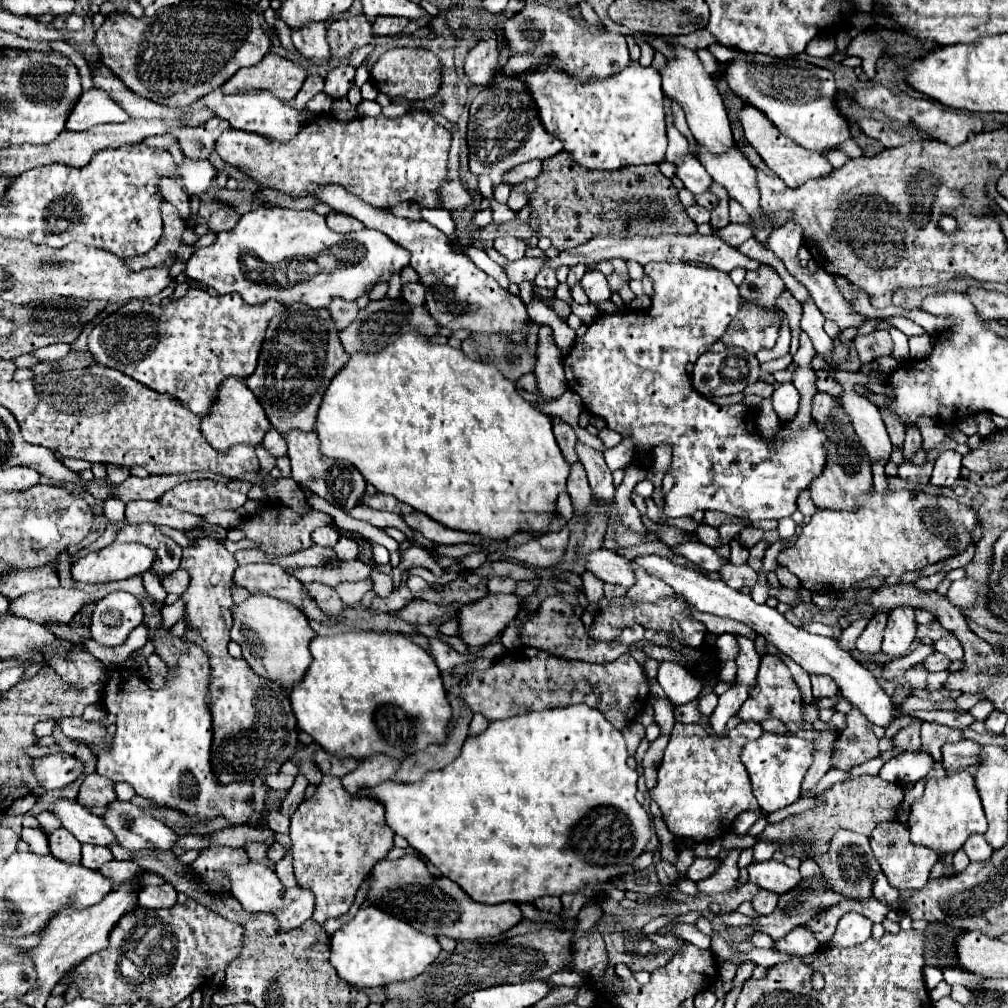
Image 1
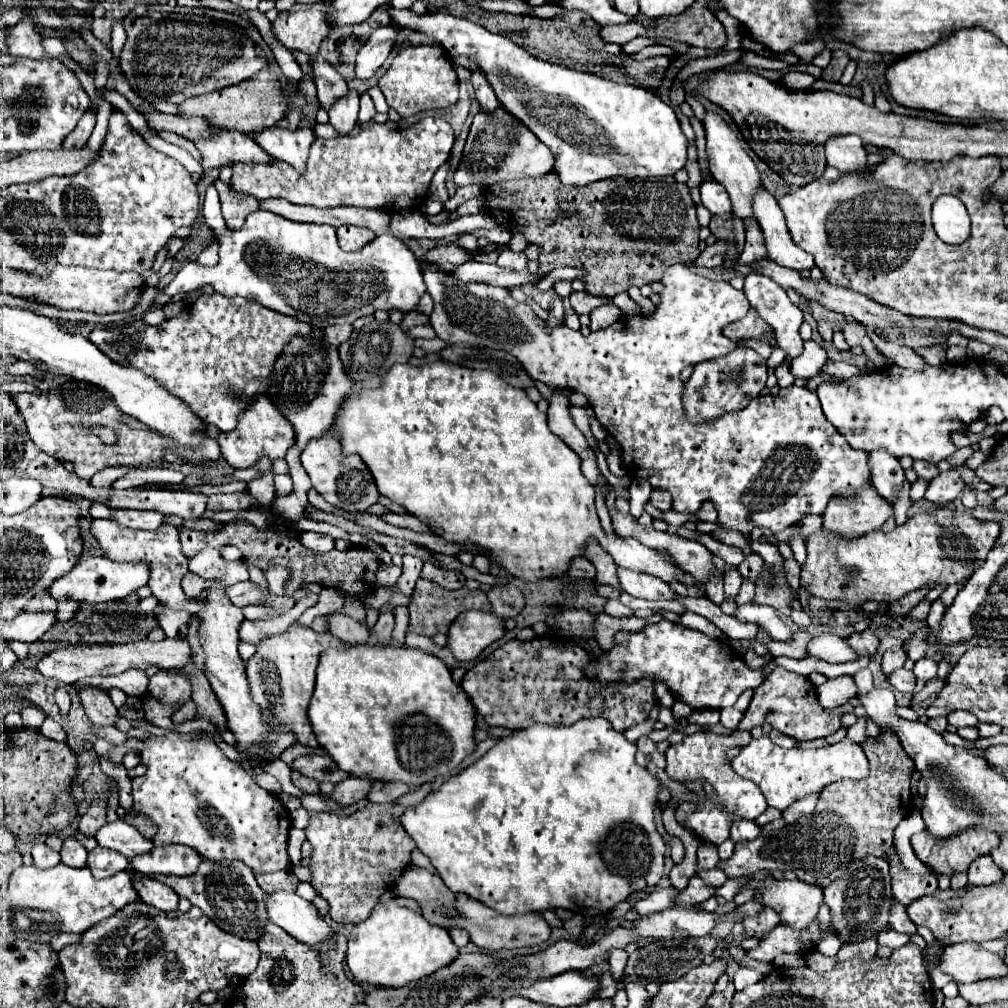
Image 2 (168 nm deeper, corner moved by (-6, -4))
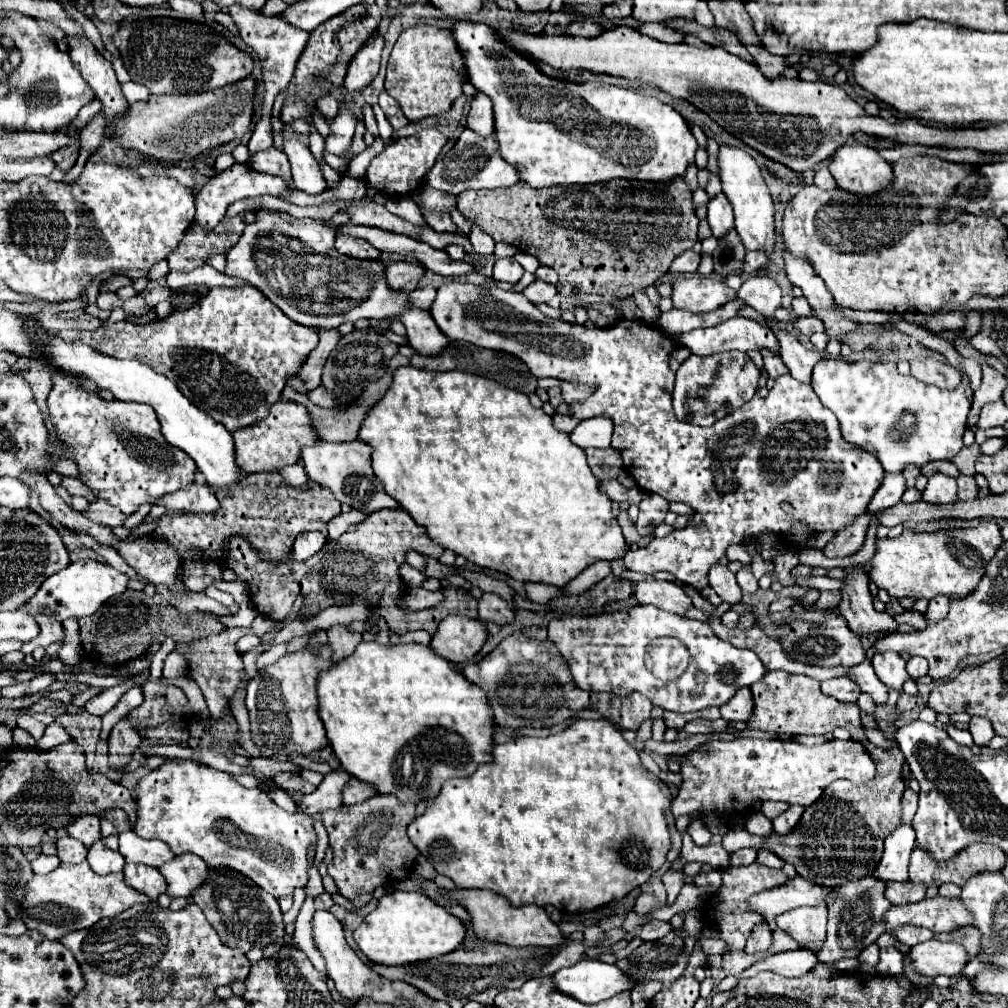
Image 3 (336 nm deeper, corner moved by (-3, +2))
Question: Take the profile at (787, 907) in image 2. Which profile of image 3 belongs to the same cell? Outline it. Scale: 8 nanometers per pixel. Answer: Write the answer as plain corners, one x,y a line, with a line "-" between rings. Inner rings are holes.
821,904
801,906
789,912
783,912
775,918
777,926
791,934
801,948
813,950
817,944
825,942
825,924
827,908

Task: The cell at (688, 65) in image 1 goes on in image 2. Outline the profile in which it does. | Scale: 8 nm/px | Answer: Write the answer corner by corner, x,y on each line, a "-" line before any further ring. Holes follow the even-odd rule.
706,112
704,130
706,130
706,150
708,150
708,158
710,158
712,178
726,188
726,192
732,200
732,212
744,224
748,224
750,220
756,220
754,212
752,212
752,200
754,200
756,192
762,188
762,180
760,180
760,172
758,172
754,160
742,148
742,142
738,140
736,132
718,114

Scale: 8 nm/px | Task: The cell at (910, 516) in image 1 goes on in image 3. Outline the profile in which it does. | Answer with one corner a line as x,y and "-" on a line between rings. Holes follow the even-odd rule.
983,520
975,528
937,530
937,532
913,532
903,530
897,538
877,538
875,556
871,558
869,578
879,590
887,590
891,598
927,598
937,594
949,594
951,598
963,598
975,590
987,562
1001,546
1001,530
995,520

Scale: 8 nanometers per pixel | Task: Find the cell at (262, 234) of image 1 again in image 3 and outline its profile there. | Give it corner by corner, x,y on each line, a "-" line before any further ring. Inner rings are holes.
255,210
255,222
247,224
239,242
227,252
227,266
225,266
225,276
245,280
247,284
255,286
257,290
263,292
265,298
269,298
285,316
289,316
293,322
311,326
311,328
337,328
343,322
355,322
359,318
399,318
405,328
407,328
407,338
409,344
419,352
419,354
439,354
443,346
447,346
449,338
439,332
435,326
435,320
427,310
415,308
409,302
409,292
405,290
395,290
387,284
385,270
387,262
377,258
377,260
359,260
359,258
349,258
341,254
335,248
335,218
329,222
313,220
313,218
285,218
279,212
271,210

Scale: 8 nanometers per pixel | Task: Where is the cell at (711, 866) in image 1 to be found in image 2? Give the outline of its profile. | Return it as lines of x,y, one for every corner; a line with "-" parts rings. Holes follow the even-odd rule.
882,732
878,740
866,738
860,746
870,760
870,776
866,780
842,780
826,786
812,814
806,814
798,818
794,824
788,824
770,834
760,834
750,842
736,842
734,854
726,862
720,862
718,868
724,870
724,874
728,876
742,876
742,874
750,876
758,870
770,870
770,872
792,870
798,880
826,888
828,884
838,880
838,876
846,870
846,864
850,864
850,860
864,860
866,856
886,856
886,852
894,846
892,840
894,828
906,814
914,810
910,794
910,778
914,772
914,764
912,758
904,752
894,732

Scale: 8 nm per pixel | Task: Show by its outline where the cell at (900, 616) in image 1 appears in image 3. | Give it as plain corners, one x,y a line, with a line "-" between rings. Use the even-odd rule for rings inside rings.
897,652
875,654
871,664
873,664
875,674
879,676
879,680
883,684
887,684
889,688
901,688
903,682
909,678
909,674
905,670
905,660

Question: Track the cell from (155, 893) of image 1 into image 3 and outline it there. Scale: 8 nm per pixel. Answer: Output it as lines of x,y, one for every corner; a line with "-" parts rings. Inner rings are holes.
125,864
123,874
125,874
125,882
127,884
131,884
135,890
143,892
145,896
149,896
153,902
161,894
167,892
165,878
153,866
145,866
145,864

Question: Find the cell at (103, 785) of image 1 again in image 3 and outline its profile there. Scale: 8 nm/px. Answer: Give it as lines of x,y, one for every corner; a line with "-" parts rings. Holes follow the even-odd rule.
79,816
67,826
67,832
89,848
95,840
99,840
99,816

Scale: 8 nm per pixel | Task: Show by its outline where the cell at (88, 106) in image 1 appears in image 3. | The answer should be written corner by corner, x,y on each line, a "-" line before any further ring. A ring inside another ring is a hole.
75,138
69,146
63,146
63,148
55,150
55,152
51,154
51,158
55,160
55,164
57,164
61,170
65,170
65,172
75,164
77,156
79,156
79,140
77,140
77,138

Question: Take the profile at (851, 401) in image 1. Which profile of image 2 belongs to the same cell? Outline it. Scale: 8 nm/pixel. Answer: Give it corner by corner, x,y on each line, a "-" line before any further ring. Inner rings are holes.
884,450
870,452
870,470
872,470
872,486
876,492
890,504
900,498
900,490
906,482
904,470
900,462

